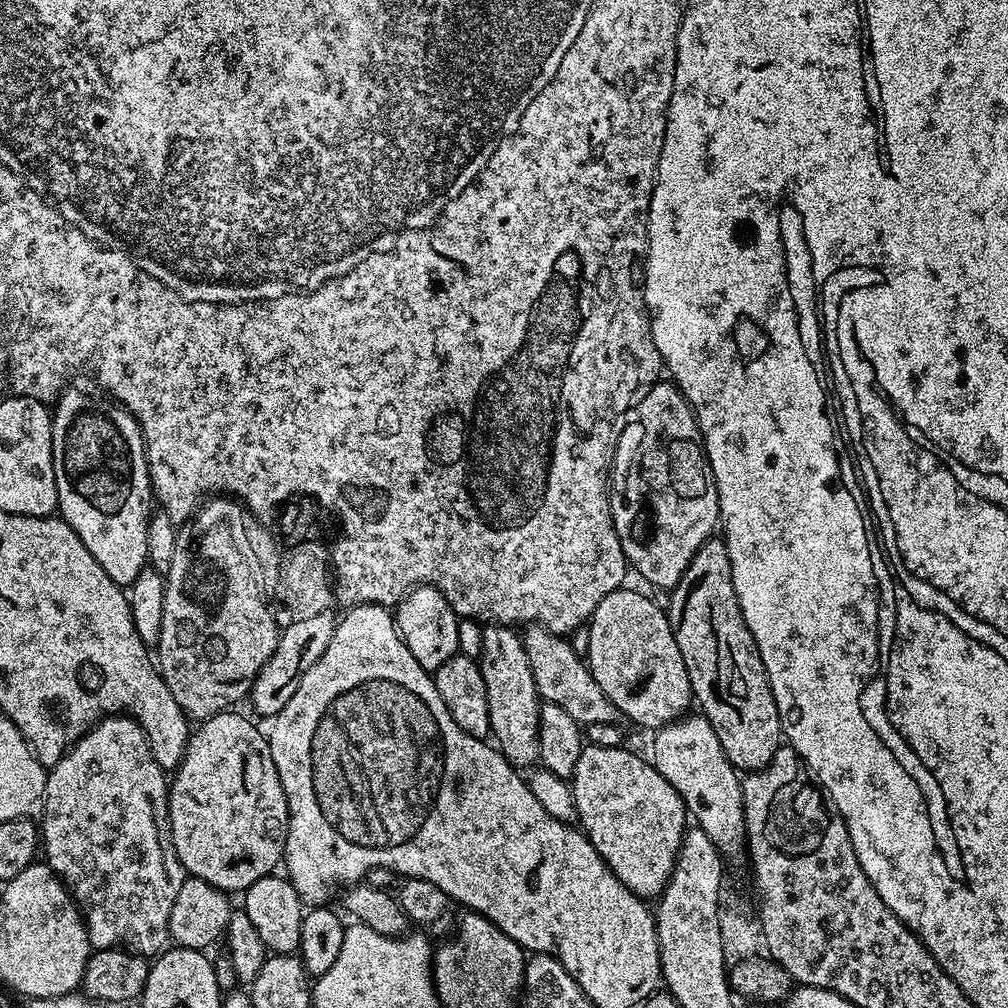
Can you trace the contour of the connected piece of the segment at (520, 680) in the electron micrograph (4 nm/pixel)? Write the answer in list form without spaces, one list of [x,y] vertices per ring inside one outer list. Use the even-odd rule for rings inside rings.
[[[489,623],[480,636],[478,663],[486,684],[490,703],[491,726],[489,731],[504,757],[515,768],[533,767],[538,761],[538,730],[542,703],[534,686],[534,676],[526,658],[523,639],[509,625]],[[516,632],[516,634],[515,634]]]

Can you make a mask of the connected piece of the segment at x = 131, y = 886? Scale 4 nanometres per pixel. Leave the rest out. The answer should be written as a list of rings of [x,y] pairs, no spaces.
[[[113,714],[105,716],[103,720],[93,724],[90,731],[86,733],[77,744],[68,749],[68,753],[57,762],[51,765],[44,782],[44,810],[42,813],[42,856],[49,868],[56,873],[56,876],[64,887],[68,889],[69,896],[76,902],[80,915],[84,917],[84,924],[88,928],[88,940],[92,943],[93,949],[115,949],[117,946],[131,946],[137,953],[145,958],[155,958],[169,947],[170,937],[168,932],[168,919],[170,910],[173,909],[174,898],[178,895],[185,880],[184,867],[176,857],[172,847],[166,847],[160,841],[160,828],[162,832],[161,817],[168,811],[168,785],[165,769],[158,766],[154,758],[152,748],[140,723],[127,714]]]

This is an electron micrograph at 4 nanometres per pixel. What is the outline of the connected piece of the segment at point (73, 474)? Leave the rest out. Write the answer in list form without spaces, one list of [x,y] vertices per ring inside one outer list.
[[[72,387],[60,393],[51,413],[57,509],[113,582],[131,586],[148,564],[146,526],[154,511],[144,439],[136,419],[115,400],[95,400]]]

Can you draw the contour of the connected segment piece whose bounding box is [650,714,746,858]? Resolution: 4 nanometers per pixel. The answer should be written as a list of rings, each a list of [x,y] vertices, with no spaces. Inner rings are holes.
[[[685,714],[665,724],[652,740],[650,763],[678,790],[689,817],[714,842],[721,857],[736,856],[745,851],[744,790],[741,773],[726,758],[714,726],[702,714]]]

